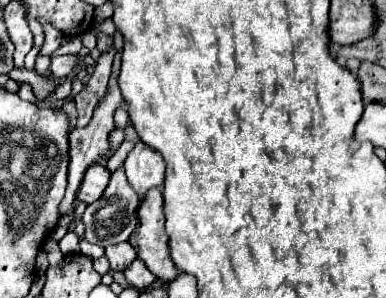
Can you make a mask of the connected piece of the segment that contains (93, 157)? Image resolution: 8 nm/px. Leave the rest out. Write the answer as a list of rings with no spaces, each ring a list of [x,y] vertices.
[[[116,54],[114,58],[114,66],[112,66],[112,76],[110,76],[110,82],[108,82],[108,90],[106,90],[106,96],[100,100],[100,104],[96,106],[94,110],[94,116],[90,120],[90,124],[86,128],[74,128],[70,132],[70,166],[68,166],[68,188],[66,188],[66,194],[64,194],[64,200],[60,202],[60,216],[66,216],[66,214],[72,214],[74,212],[74,206],[76,206],[76,196],[78,196],[78,186],[82,184],[82,178],[84,178],[84,172],[94,164],[98,162],[106,152],[108,152],[108,134],[110,130],[114,130],[114,110],[122,104],[122,94],[120,94],[120,88],[118,88],[118,74],[120,74],[120,54]]]

